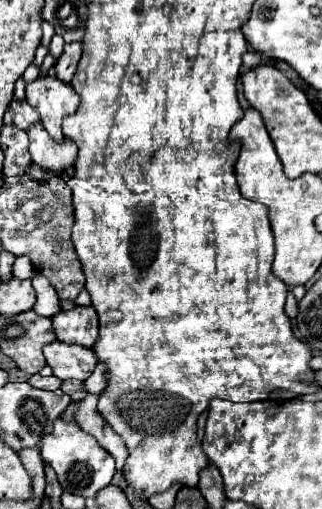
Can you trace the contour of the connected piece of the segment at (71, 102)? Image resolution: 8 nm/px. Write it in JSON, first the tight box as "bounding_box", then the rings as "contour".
{"bounding_box":[27,77,81,141],"contour":[[[39,77],[27,83],[27,99],[29,105],[41,113],[41,123],[47,133],[57,141],[63,141],[61,121],[63,117],[73,115],[81,101],[73,87],[55,77]]]}

